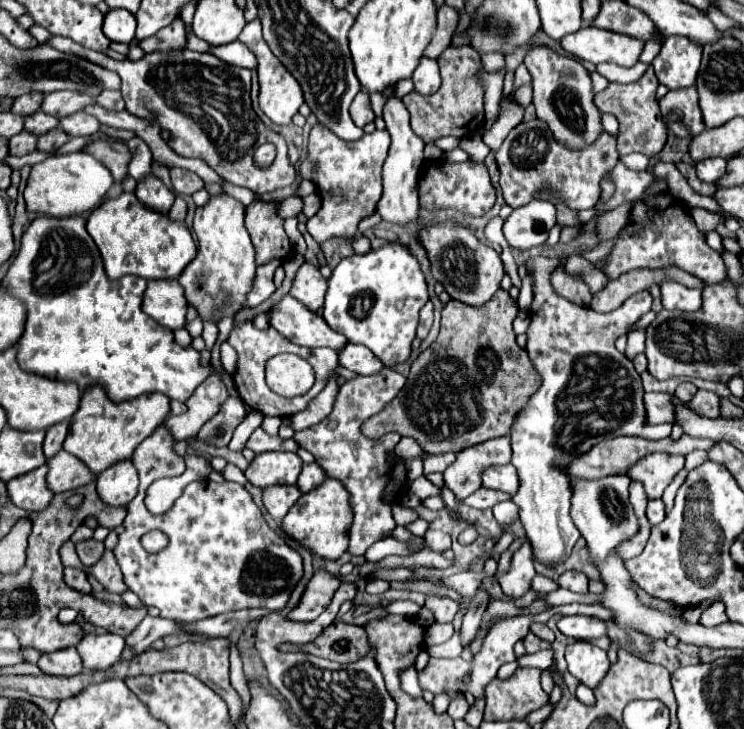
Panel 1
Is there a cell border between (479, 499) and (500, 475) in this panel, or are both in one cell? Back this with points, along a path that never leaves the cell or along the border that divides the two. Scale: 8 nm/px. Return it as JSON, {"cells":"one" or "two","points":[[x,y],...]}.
{"cells":"two","points":[[482,487],[492,488],[493,490],[502,490],[503,492],[510,494],[511,498]]}

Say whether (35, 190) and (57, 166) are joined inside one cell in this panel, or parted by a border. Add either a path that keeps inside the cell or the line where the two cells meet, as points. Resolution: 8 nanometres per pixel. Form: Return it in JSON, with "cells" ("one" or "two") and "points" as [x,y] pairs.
{"cells":"one","points":[[50,179]]}

